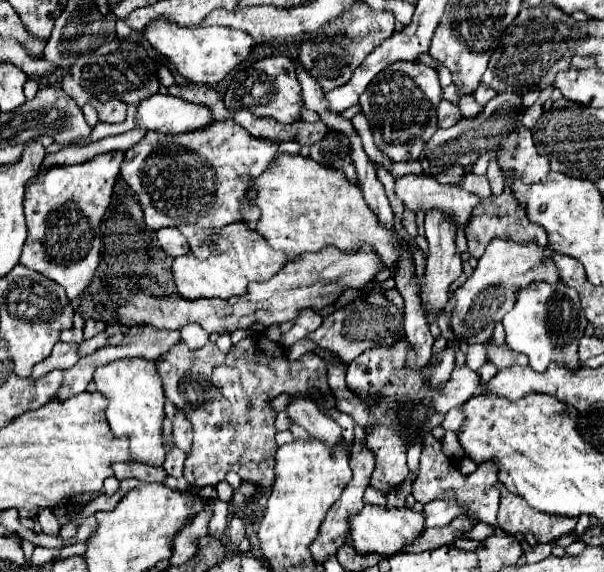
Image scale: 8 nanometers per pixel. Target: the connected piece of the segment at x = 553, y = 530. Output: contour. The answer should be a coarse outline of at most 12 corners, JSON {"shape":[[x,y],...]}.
{"shape":[[501,482],[497,520],[507,534],[531,532],[551,542],[575,530],[577,518],[535,512]]}

